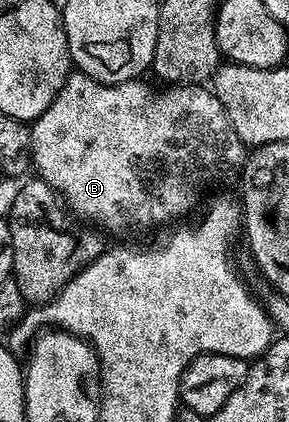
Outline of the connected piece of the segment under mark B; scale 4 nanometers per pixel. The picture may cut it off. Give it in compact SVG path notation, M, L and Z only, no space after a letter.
M71 71L70 77L67 78L62 89L56 94L52 106L48 106L48 110L44 110L44 114L40 114L40 118L36 118L30 124L34 168L37 175L44 182L48 182L48 186L52 186L58 191L59 196L62 197L75 217L86 222L103 220L106 223L107 229L105 228L105 231L107 233L130 232L133 228L159 227L158 229L161 229L163 226L173 225L175 222L189 217L186 215L198 203L201 205L211 195L209 192L213 188L220 187L234 171L235 175L243 167L248 155L247 145L243 144L236 134L224 106L220 106L220 98L216 98L209 87L196 84L175 84L173 86L158 86L162 88L154 89L152 85L145 84L144 81L145 79L139 78L137 80L126 80L123 84L101 84L98 80L94 80L91 76L86 76L80 71Z

